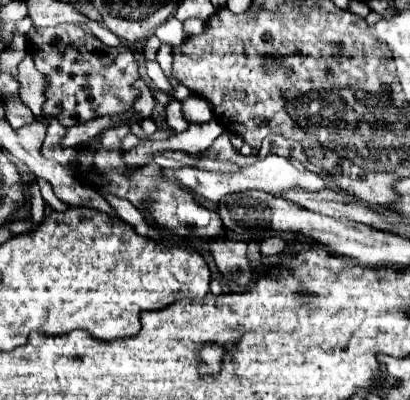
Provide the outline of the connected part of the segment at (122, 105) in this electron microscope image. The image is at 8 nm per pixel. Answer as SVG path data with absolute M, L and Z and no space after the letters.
M59 25L43 31L33 29L27 41L29 47L33 47L29 55L37 69L45 73L49 83L43 111L55 113L65 127L79 125L101 115L137 115L133 105L141 91L135 89L135 81L141 77L141 71L135 61L135 45L121 41L119 47L111 49L75 25Z

